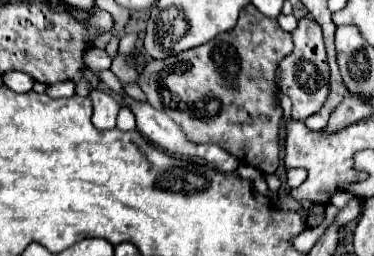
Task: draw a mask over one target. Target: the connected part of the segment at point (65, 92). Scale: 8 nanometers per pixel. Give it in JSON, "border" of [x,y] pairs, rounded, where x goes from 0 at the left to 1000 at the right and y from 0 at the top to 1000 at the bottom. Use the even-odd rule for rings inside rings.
{"border":[[[155,320],[150,336],[123,336],[134,383],[187,383],[198,375],[198,320]]]}

